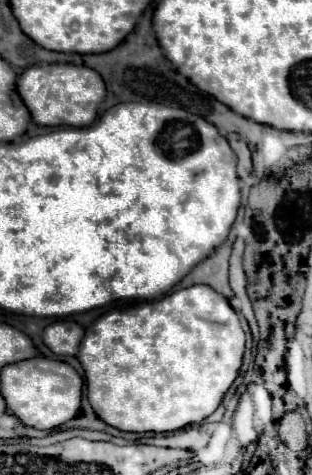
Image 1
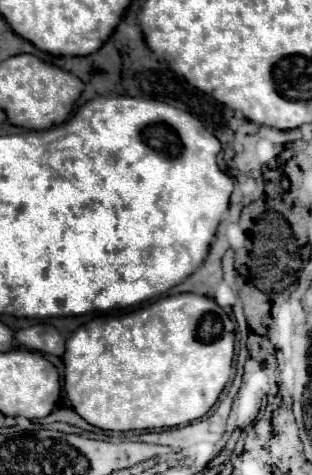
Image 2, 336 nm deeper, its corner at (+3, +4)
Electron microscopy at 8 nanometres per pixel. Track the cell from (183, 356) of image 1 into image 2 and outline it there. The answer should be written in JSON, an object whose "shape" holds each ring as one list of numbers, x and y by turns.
{"shape":[[182,292,182,294,174,294,174,296,164,296,158,298,152,304,146,304,142,308,130,310,126,314,104,314,98,316,94,320,90,320,88,324,80,326,68,340,66,340,66,352,64,352,64,366,66,366,66,374,64,374,64,390,68,400,72,402,72,408,92,426,98,426,102,430,112,430,112,432,128,432,128,430,152,430,152,428,174,428,174,426,184,426,190,424,192,420,202,418,218,400,220,392,224,390,226,382,230,380,230,372,232,372,232,360,234,360,234,324,232,320,226,316,226,312,208,296,200,296,200,294,192,294,192,292]]}

